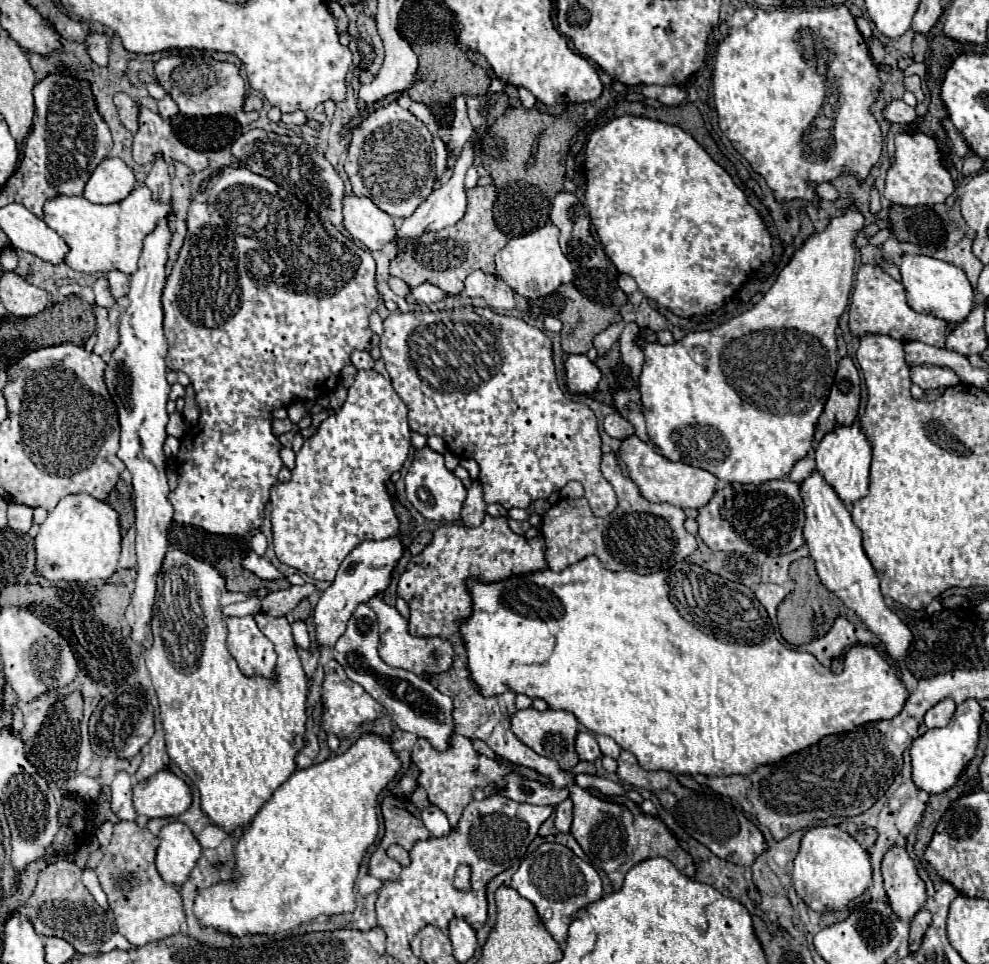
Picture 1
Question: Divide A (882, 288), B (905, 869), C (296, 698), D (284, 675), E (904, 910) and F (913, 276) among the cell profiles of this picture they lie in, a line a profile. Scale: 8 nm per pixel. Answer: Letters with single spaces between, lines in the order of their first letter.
A
B E
C D
F

